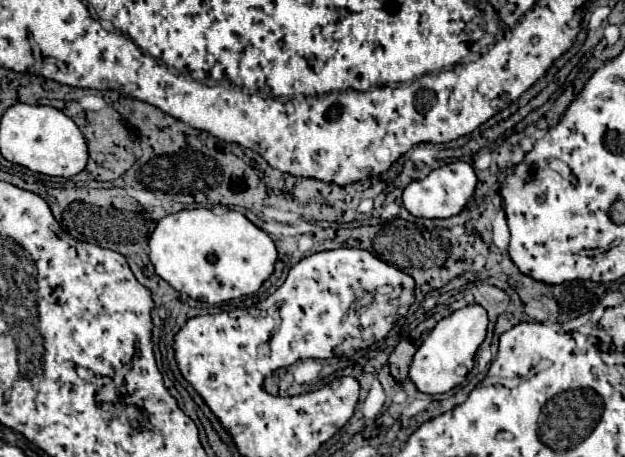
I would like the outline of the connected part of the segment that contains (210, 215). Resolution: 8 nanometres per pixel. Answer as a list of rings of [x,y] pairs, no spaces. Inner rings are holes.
[[[208,208],[180,210],[158,220],[148,242],[148,256],[156,274],[174,290],[208,304],[254,294],[274,272],[278,258],[272,238],[236,210],[216,214]]]

